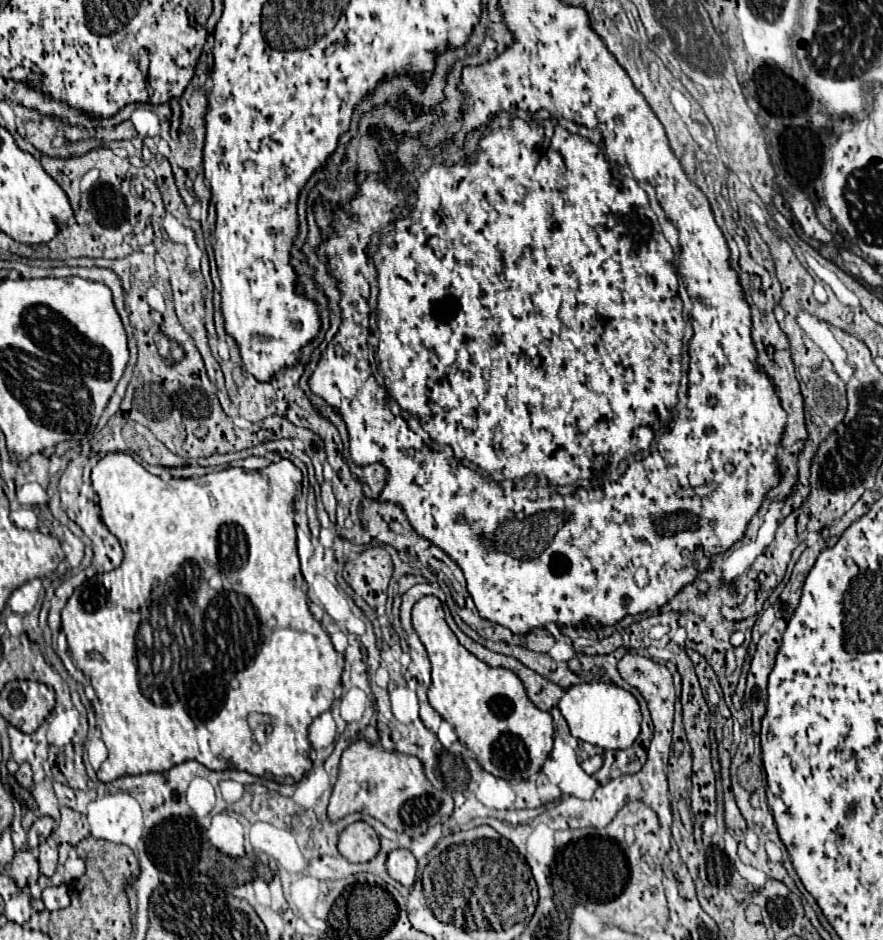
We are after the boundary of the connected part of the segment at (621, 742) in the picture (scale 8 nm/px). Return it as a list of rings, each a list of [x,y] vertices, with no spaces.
[[[595,680],[567,688],[559,700],[559,710],[569,724],[571,736],[605,750],[625,750],[641,732],[641,708],[637,698],[613,682]]]

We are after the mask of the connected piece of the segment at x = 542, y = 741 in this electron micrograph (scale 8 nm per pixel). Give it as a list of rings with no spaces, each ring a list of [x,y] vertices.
[[[423,596],[413,606],[413,628],[415,628],[417,636],[421,638],[423,646],[427,648],[427,654],[429,654],[429,660],[433,666],[429,702],[443,716],[443,720],[447,720],[455,728],[459,742],[463,742],[469,750],[475,752],[475,758],[481,764],[481,768],[503,780],[523,780],[523,778],[537,774],[553,748],[551,714],[535,708],[535,704],[527,698],[521,680],[513,672],[509,672],[505,668],[491,668],[491,666],[483,664],[481,660],[477,660],[471,652],[467,652],[459,644],[457,636],[451,632],[451,628],[445,622],[445,612],[441,608],[439,598]]]

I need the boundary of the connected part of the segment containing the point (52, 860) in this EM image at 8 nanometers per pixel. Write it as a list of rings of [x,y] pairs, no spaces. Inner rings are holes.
[[[47,838],[39,850],[37,850],[37,858],[39,858],[39,864],[41,864],[41,872],[51,878],[55,868],[57,868],[57,844],[53,842],[53,838]]]

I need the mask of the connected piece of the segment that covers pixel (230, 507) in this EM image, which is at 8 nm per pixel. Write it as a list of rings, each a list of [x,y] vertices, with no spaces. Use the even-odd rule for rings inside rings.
[[[107,454],[101,458],[91,470],[91,482],[99,496],[101,520],[115,534],[123,548],[123,562],[119,568],[95,574],[85,584],[75,588],[71,598],[67,600],[61,612],[61,628],[67,634],[69,652],[73,656],[75,666],[91,676],[91,686],[95,694],[99,694],[101,702],[101,740],[105,742],[109,756],[97,770],[97,778],[101,782],[113,782],[121,776],[139,776],[147,772],[165,772],[185,760],[197,760],[203,766],[209,764],[209,770],[245,770],[249,774],[275,780],[279,784],[297,784],[311,770],[311,744],[307,740],[309,724],[325,710],[331,708],[335,700],[335,688],[341,682],[343,672],[343,654],[339,654],[329,634],[321,628],[309,612],[307,604],[306,582],[300,570],[297,553],[296,529],[293,516],[295,506],[293,500],[303,475],[291,460],[279,460],[269,464],[263,470],[243,470],[243,468],[225,468],[219,472],[209,472],[201,478],[181,478],[163,482],[159,476],[149,474],[139,462],[135,462],[129,454]],[[219,574],[221,586],[211,588],[211,576]],[[237,680],[239,686],[233,688],[229,682]]]

